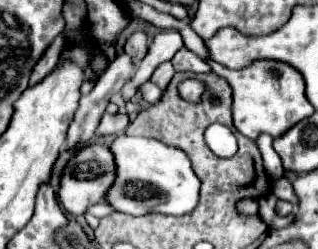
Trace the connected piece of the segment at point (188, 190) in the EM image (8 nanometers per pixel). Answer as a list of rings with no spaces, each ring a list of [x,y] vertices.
[[[116,135],[110,143],[110,151],[116,163],[116,179],[108,189],[104,201],[114,207],[114,211],[126,215],[144,215],[148,211],[184,215],[196,207],[200,179],[192,171],[190,159],[184,151],[154,139],[128,135]]]

